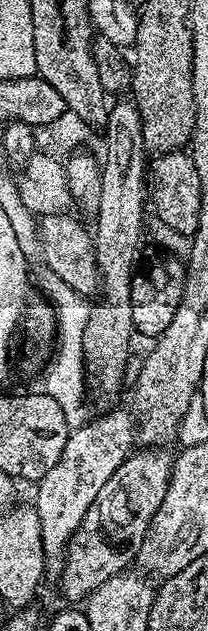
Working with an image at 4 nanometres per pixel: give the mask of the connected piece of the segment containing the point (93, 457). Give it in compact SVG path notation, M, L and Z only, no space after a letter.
M109 411L102 419L93 419L86 425L70 430L63 457L59 457L55 469L51 469L51 473L47 473L47 477L36 484L35 510L50 572L60 572L71 537L79 525L83 525L83 517L87 517L87 509L91 509L99 497L99 489L111 481L111 473L115 473L115 469L119 469L119 465L123 465L123 461L134 450L135 419L126 411Z

